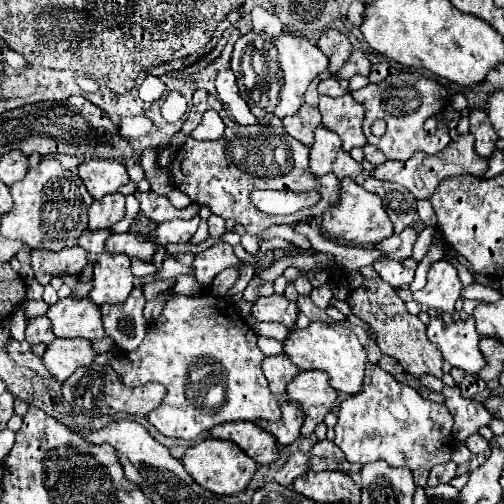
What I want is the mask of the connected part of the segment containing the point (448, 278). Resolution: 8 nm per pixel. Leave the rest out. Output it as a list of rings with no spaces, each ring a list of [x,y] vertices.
[[[439,260],[433,262],[427,274],[427,286],[419,292],[413,292],[413,300],[423,308],[453,312],[457,298],[461,296],[461,282],[457,270],[451,262]]]

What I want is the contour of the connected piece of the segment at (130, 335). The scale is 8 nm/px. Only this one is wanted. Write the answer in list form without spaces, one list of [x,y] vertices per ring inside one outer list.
[[[137,284],[127,300],[119,304],[103,304],[100,306],[103,314],[103,326],[107,336],[111,336],[117,346],[125,352],[135,352],[145,338],[147,322],[143,318],[145,296],[143,288]]]

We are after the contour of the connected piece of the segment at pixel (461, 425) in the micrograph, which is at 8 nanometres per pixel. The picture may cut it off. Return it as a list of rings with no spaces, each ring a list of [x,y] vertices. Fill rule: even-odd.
[[[445,386],[441,390],[441,394],[445,396],[445,406],[449,408],[449,412],[455,418],[453,424],[453,436],[459,442],[465,442],[471,434],[475,434],[481,426],[489,424],[493,420],[491,412],[483,406],[483,402],[477,402],[473,398],[463,398],[459,394],[457,386]]]

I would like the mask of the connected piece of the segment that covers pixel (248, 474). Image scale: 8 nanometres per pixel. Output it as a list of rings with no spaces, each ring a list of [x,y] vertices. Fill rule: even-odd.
[[[207,438],[195,446],[189,446],[181,458],[181,464],[199,486],[225,496],[243,492],[257,470],[257,464],[245,452],[241,452],[239,446],[235,446],[233,442],[215,440],[215,438]]]

